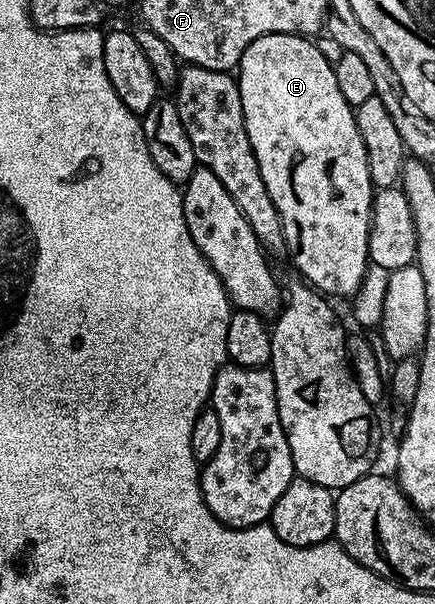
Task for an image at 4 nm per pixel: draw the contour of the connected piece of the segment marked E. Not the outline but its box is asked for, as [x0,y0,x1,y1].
[236,35,375,297]

